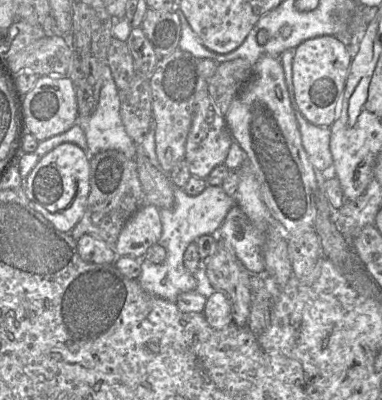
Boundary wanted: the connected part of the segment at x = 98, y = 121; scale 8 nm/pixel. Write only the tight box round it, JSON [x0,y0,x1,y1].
[19,65,160,180]

